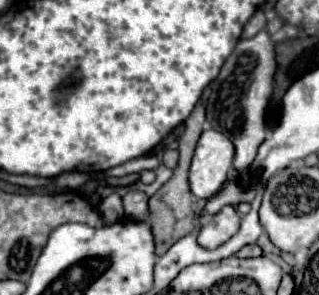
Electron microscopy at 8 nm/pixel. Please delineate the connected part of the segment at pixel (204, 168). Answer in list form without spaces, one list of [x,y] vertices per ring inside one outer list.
[[[218,130],[202,132],[192,166],[190,166],[190,190],[198,198],[214,196],[228,178],[232,166],[234,146]]]

